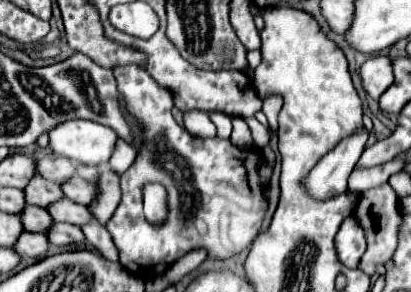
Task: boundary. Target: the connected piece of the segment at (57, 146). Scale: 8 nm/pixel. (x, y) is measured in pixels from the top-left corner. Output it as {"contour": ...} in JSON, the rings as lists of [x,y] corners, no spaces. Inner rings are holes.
{"contour":[[[66,120],[48,132],[50,150],[86,166],[106,164],[112,156],[116,132],[88,120]]]}

